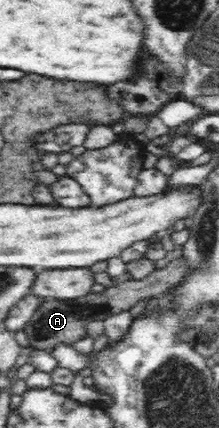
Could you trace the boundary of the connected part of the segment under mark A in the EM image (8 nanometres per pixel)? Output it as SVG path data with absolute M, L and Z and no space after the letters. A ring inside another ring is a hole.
M183 259L165 262L157 267L154 273L143 280L128 280L106 288L102 293L91 293L79 299L47 299L33 319L25 325L23 332L30 340L30 346L50 351L57 342L73 345L88 335L87 325L91 321L104 320L123 311L129 311L139 300L165 295L173 285L183 281L187 273L187 264Z

